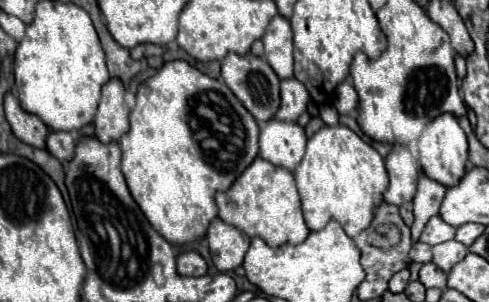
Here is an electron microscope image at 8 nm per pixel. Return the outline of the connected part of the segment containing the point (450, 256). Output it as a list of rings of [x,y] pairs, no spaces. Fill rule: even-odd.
[[[452,239],[452,241],[444,241],[440,245],[434,245],[432,253],[434,253],[432,263],[436,267],[440,267],[444,273],[450,273],[450,269],[468,255],[468,249]]]

